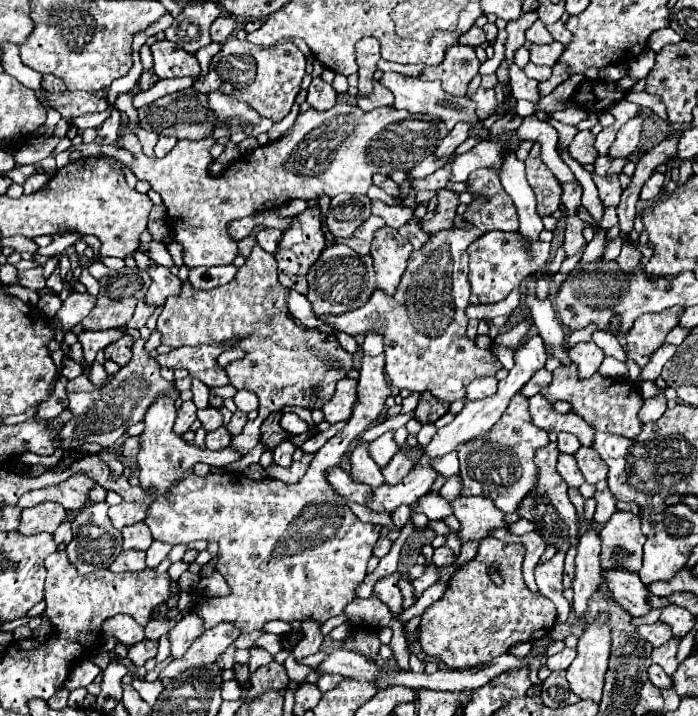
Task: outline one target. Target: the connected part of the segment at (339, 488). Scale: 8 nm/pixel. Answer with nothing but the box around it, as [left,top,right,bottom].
[328,467,372,503]

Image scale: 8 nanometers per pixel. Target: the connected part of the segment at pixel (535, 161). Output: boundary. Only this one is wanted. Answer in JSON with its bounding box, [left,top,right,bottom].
[524,143,560,215]

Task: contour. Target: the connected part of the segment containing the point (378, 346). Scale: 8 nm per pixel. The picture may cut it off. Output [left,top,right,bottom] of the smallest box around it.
[362,331,382,355]

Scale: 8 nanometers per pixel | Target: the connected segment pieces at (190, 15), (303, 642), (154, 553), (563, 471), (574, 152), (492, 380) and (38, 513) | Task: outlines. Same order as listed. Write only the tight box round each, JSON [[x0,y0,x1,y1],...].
[[164,3,220,53],[294,621,324,659],[146,541,170,569],[556,455,584,487],[568,131,598,165],[466,377,498,401],[18,503,66,535]]

